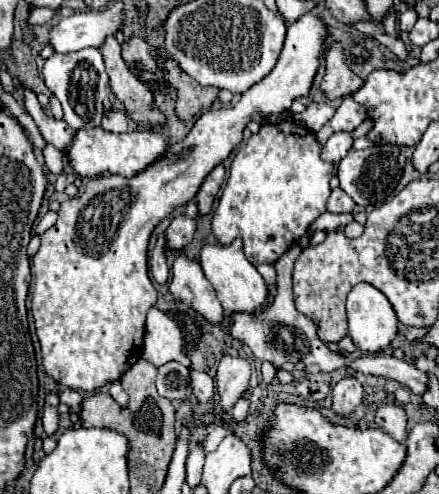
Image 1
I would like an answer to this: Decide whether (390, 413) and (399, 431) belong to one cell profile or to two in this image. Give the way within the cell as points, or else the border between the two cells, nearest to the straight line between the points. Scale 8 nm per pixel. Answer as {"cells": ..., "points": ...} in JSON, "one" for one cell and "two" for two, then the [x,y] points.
{"cells":"one","points":[[398,422]]}

